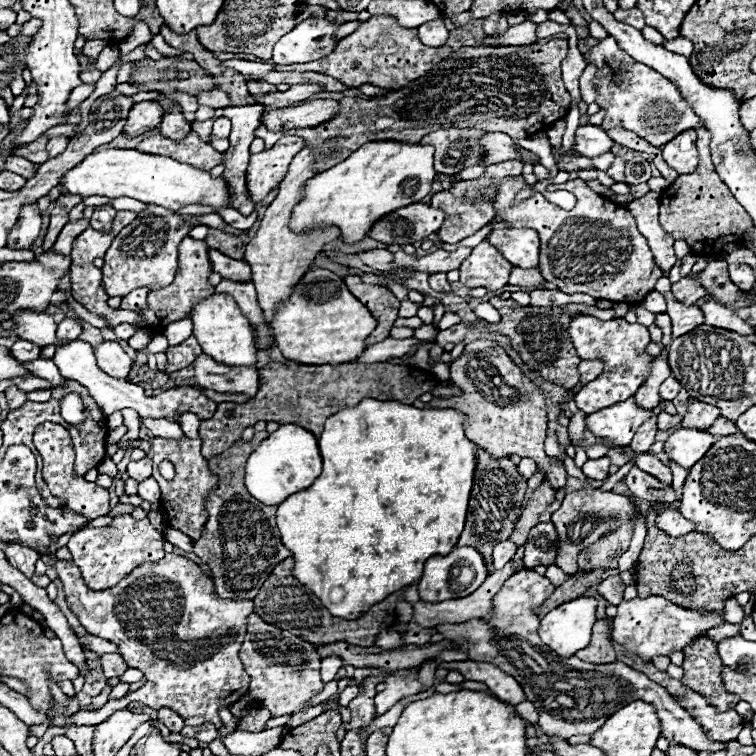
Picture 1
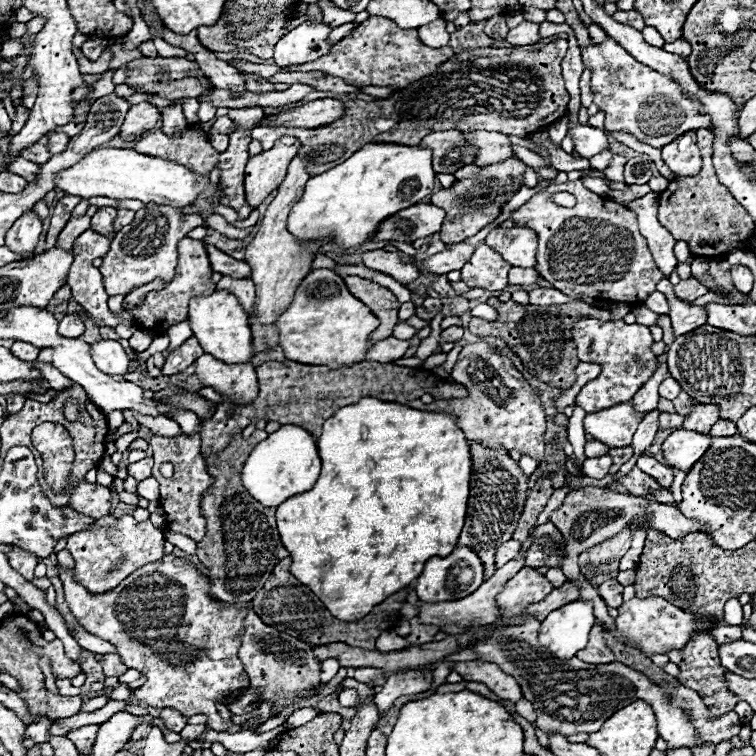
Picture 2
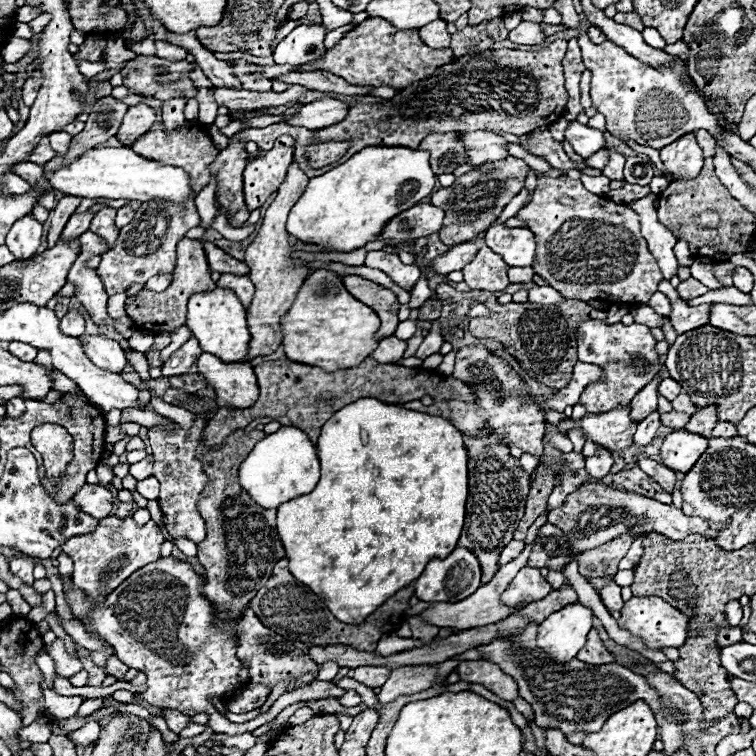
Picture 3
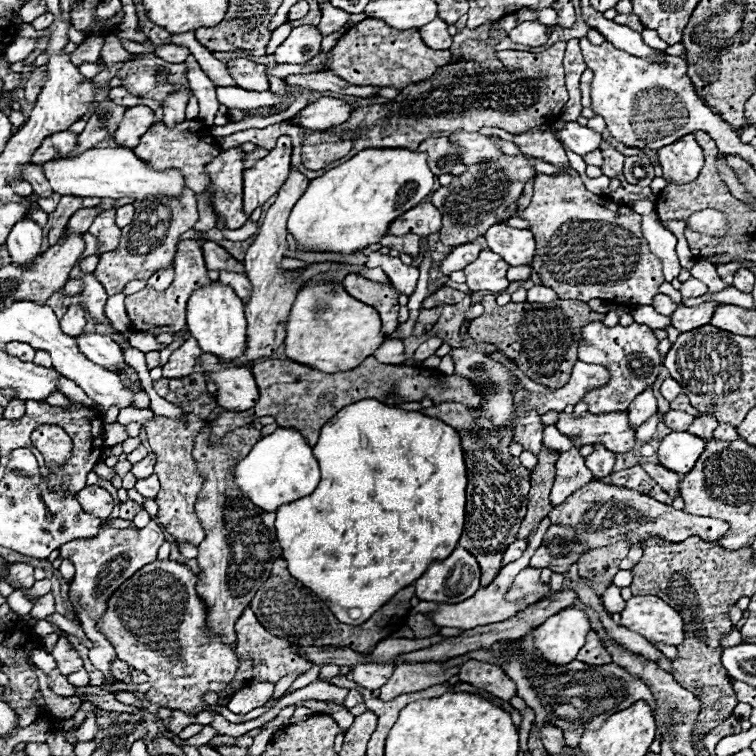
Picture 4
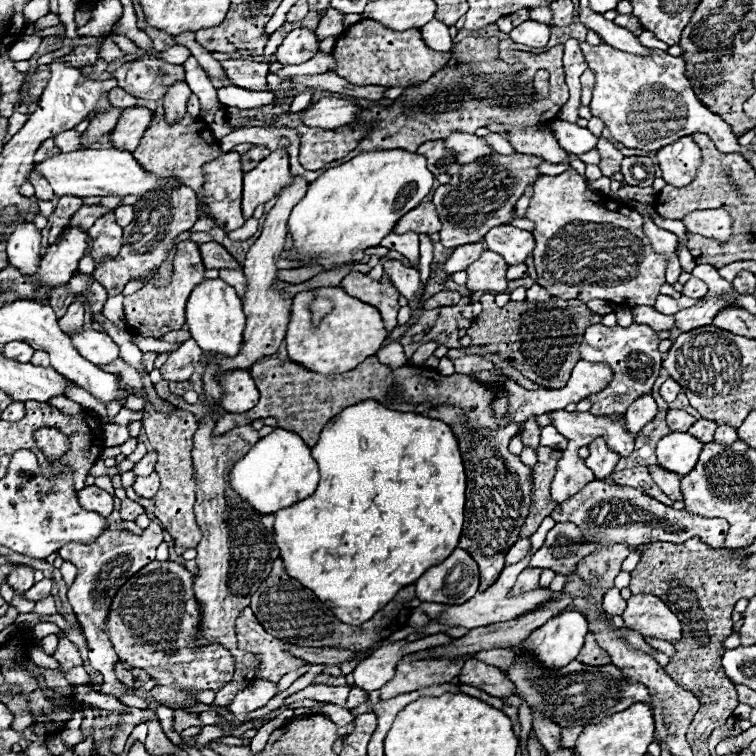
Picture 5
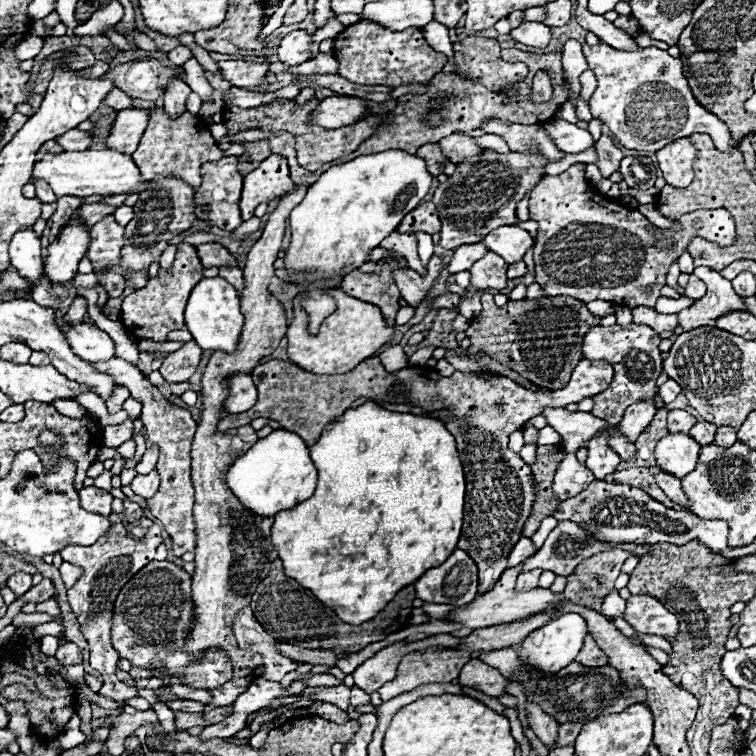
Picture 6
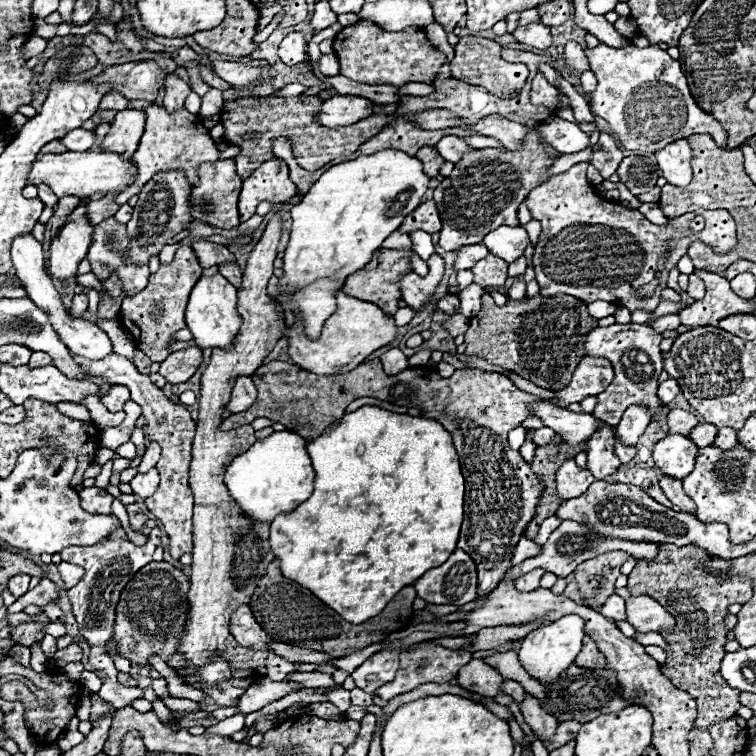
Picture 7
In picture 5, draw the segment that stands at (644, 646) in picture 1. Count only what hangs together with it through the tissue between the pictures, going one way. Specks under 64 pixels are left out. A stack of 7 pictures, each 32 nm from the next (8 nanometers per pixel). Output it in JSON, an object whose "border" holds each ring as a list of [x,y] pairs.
{"border":[[[638,594],[628,598],[628,606],[622,614],[624,622],[642,636],[662,638],[668,642],[680,640],[680,620],[670,608],[656,596]]]}

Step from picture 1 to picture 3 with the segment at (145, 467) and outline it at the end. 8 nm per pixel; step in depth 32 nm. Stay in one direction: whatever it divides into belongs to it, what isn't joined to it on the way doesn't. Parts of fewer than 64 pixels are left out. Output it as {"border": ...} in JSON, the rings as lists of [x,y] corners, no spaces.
{"border":[[[150,454],[150,456],[146,456],[142,462],[132,464],[132,466],[130,466],[130,474],[132,474],[136,480],[144,480],[144,478],[152,476],[152,464],[154,464],[154,460],[152,460],[152,454]]]}

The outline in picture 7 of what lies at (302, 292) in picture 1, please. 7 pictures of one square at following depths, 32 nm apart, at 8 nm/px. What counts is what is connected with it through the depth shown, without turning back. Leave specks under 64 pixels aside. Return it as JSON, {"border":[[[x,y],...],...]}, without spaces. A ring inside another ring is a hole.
{"border":[[[338,292],[336,300],[338,300],[338,310],[324,322],[322,336],[318,340],[308,340],[304,336],[304,326],[300,324],[300,320],[296,320],[294,326],[290,328],[292,332],[290,332],[288,352],[290,352],[292,360],[308,372],[314,372],[314,374],[350,372],[360,362],[364,362],[366,356],[370,356],[372,352],[390,344],[396,338],[396,322],[380,306],[346,296],[344,292]],[[344,298],[350,298],[350,300],[344,300]]]}

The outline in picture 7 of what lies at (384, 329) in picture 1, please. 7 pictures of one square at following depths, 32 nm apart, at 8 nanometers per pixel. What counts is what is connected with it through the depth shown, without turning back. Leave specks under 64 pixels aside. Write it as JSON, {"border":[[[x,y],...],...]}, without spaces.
{"border":[[[382,248],[378,256],[378,266],[374,270],[358,270],[346,278],[344,292],[348,296],[374,302],[386,314],[394,314],[398,310],[398,302],[402,298],[400,290],[400,274],[412,272],[410,252]]]}

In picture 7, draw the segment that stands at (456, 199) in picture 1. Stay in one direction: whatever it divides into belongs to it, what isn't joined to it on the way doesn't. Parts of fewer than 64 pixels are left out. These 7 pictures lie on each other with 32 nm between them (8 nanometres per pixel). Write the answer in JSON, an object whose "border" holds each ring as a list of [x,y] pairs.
{"border":[[[526,134],[524,144],[520,150],[498,150],[498,148],[480,148],[468,152],[468,156],[462,156],[456,164],[450,176],[446,176],[440,186],[434,190],[434,202],[438,206],[440,218],[442,218],[442,230],[440,230],[440,246],[444,250],[456,250],[464,244],[478,244],[482,238],[492,232],[492,228],[498,228],[500,224],[512,224],[518,226],[518,206],[524,202],[526,194],[536,188],[536,184],[544,184],[548,176],[548,166],[552,166],[556,160],[540,148],[540,142],[536,134]]]}

